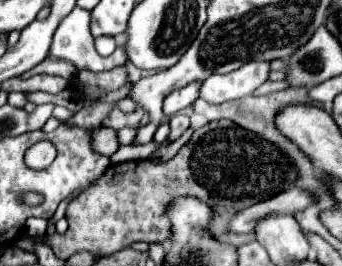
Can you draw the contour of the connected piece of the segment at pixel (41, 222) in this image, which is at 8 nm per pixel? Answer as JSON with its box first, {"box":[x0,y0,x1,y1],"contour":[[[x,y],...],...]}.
{"box":[25,217,48,236],"contour":[[[31,217],[25,223],[25,232],[30,236],[42,236],[46,232],[48,220]]]}

